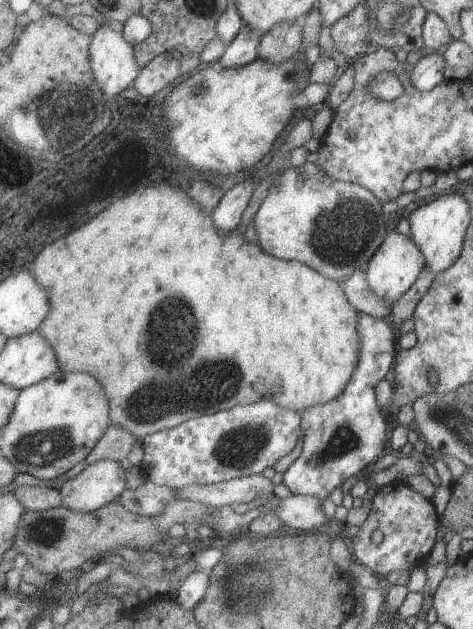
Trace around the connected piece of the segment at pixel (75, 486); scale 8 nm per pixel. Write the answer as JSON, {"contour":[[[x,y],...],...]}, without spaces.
{"contour":[[[107,459],[89,465],[61,490],[67,507],[95,512],[121,499],[128,488],[125,466],[121,461]]]}

